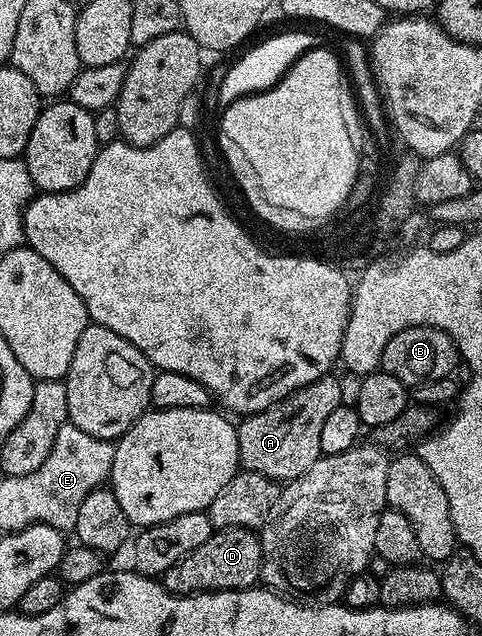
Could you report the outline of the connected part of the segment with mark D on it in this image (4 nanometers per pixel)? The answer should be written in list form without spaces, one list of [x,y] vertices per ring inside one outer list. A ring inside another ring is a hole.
[[[227,527],[213,532],[211,539],[200,547],[195,547],[191,555],[183,555],[175,567],[167,567],[163,574],[163,584],[167,591],[186,597],[192,593],[218,593],[251,589],[261,581],[261,538],[252,529]]]

